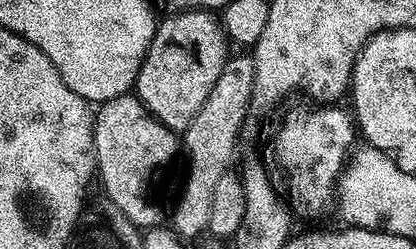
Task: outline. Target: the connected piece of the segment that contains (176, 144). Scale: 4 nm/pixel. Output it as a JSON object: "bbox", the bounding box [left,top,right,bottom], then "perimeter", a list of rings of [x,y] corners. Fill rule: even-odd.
{"bbox":[94,92,180,227],"perimeter":[[[133,92],[121,93],[116,99],[108,99],[101,102],[97,106],[94,115],[94,160],[96,162],[96,173],[100,178],[102,177],[102,185],[106,188],[105,196],[114,204],[119,211],[124,215],[128,215],[128,219],[132,219],[132,223],[139,227],[158,227],[163,224],[162,221],[167,220],[168,214],[171,212],[172,206],[176,200],[176,181],[174,185],[174,176],[179,176],[180,173],[180,141],[178,141],[173,132],[167,129],[165,125],[161,125],[152,114],[142,106],[142,100],[138,98]]]}

